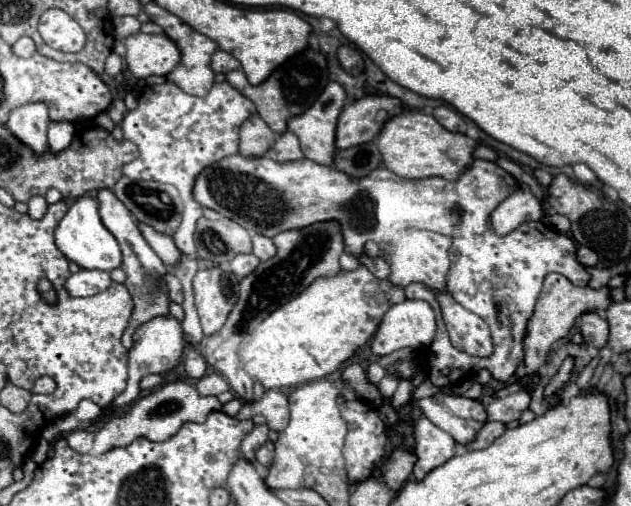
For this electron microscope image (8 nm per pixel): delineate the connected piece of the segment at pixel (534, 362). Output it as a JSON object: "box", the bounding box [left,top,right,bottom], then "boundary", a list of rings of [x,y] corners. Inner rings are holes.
{"box":[525,273,611,377],"boundary":[[[549,273],[545,277],[545,285],[543,291],[539,295],[539,301],[535,305],[535,313],[529,319],[527,325],[527,337],[525,337],[525,367],[527,367],[527,377],[531,377],[533,373],[537,373],[537,369],[545,363],[547,353],[551,349],[553,343],[557,343],[559,339],[563,339],[569,329],[573,327],[575,319],[587,311],[601,311],[607,309],[611,303],[611,295],[609,295],[609,287],[575,287],[567,277],[559,275],[559,273]]]}

